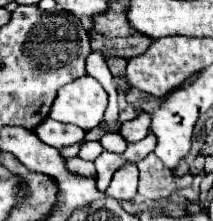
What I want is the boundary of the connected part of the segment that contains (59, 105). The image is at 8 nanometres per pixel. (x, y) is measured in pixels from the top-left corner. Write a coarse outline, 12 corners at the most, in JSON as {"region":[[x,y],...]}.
{"region":[[86,74],[59,89],[49,117],[89,131],[106,91]]}

